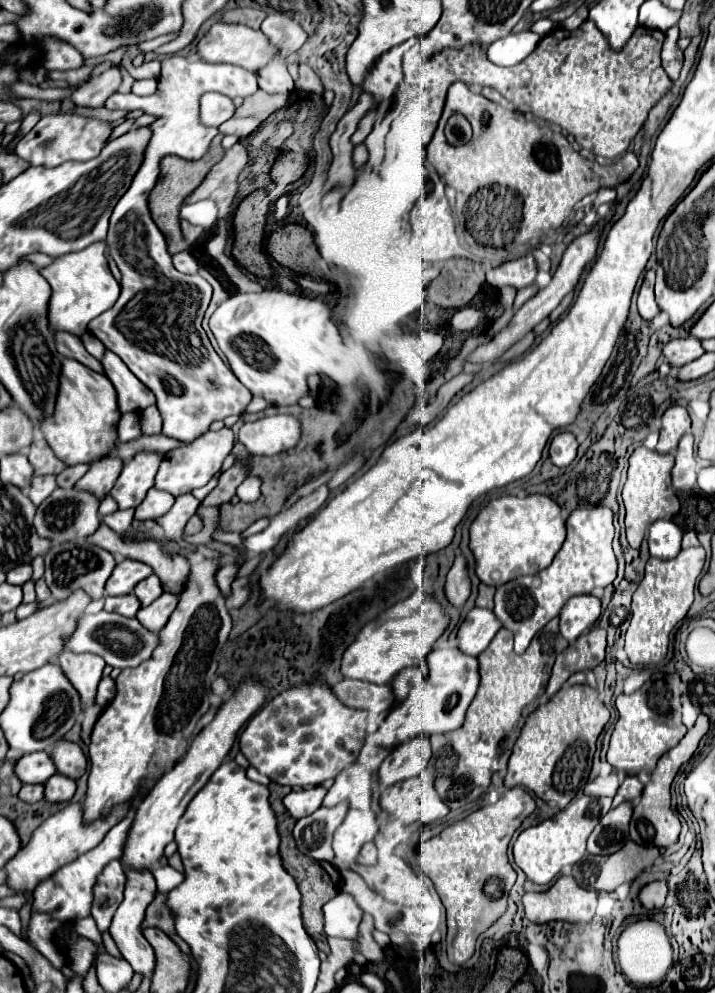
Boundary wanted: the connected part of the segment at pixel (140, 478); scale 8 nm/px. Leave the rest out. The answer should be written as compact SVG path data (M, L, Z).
M139 452L123 466L113 490L109 492L117 500L119 510L137 508L145 500L147 490L153 486L159 462L161 456L157 452Z

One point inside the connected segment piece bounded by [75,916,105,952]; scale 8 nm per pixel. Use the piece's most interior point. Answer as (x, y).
(87, 928)

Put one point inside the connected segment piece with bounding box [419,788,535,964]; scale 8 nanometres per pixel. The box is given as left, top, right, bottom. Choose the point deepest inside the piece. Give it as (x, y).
(467, 862)

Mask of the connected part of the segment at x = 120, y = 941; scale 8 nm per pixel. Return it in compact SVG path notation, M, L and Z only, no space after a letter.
M143 870L143 872L127 872L127 874L129 876L127 876L127 884L125 884L125 900L117 908L109 932L111 932L113 940L115 940L121 956L133 966L133 972L135 974L141 974L141 976L151 976L151 972L155 968L155 954L153 954L153 948L149 948L149 942L143 938L141 922L145 918L145 908L149 906L149 902L157 894L155 878L153 878L153 874L149 870Z

